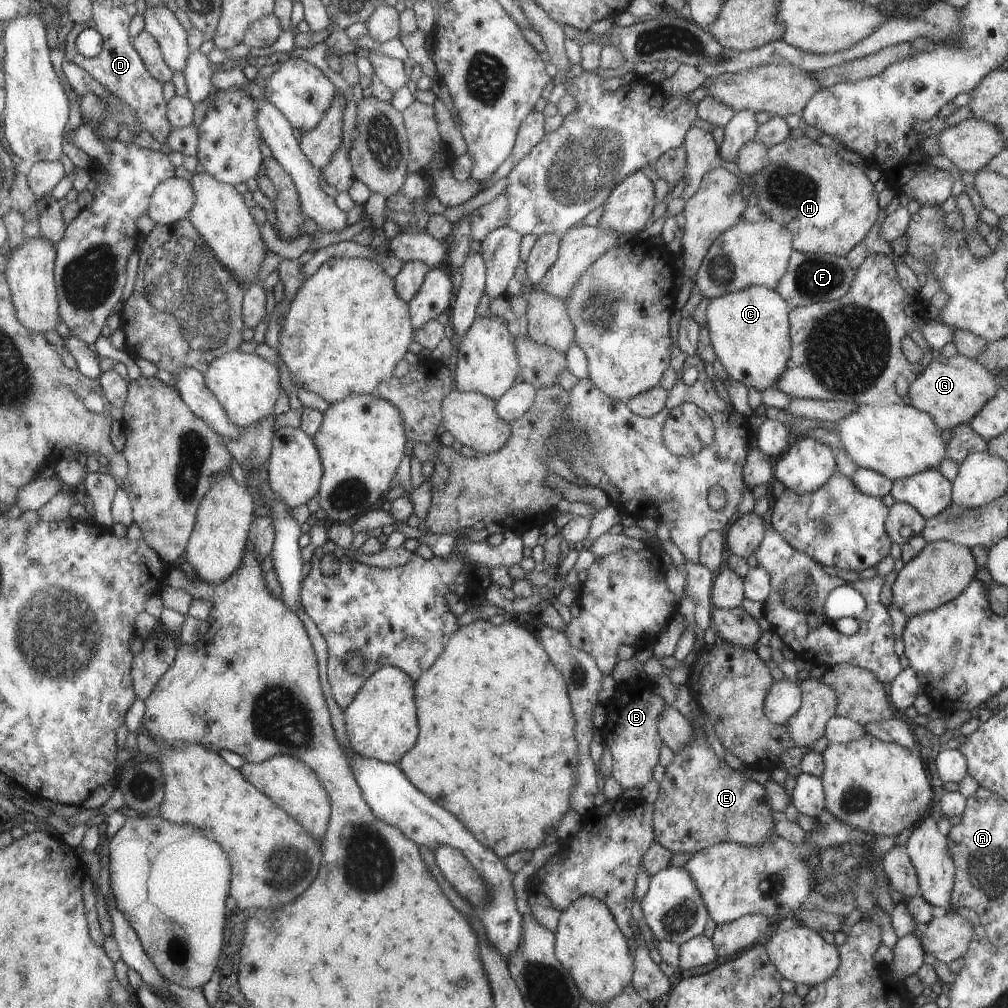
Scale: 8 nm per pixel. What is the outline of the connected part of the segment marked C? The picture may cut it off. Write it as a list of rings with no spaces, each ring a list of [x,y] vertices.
[[[759,285],[712,298],[705,310],[706,327],[715,356],[733,380],[760,392],[775,385],[790,360],[791,306],[775,289]]]

